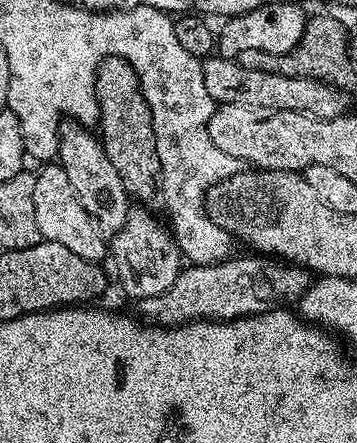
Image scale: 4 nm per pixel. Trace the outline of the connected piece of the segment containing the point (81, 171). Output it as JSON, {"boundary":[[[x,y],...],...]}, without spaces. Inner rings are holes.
{"boundary":[[[64,122],[60,126],[60,150],[58,163],[66,170],[66,178],[70,178],[70,186],[74,186],[74,194],[82,202],[86,214],[96,223],[101,236],[111,238],[122,230],[128,217],[130,194],[124,188],[122,178],[110,158],[106,158],[104,145],[95,135],[92,136],[87,127],[79,122]]]}

